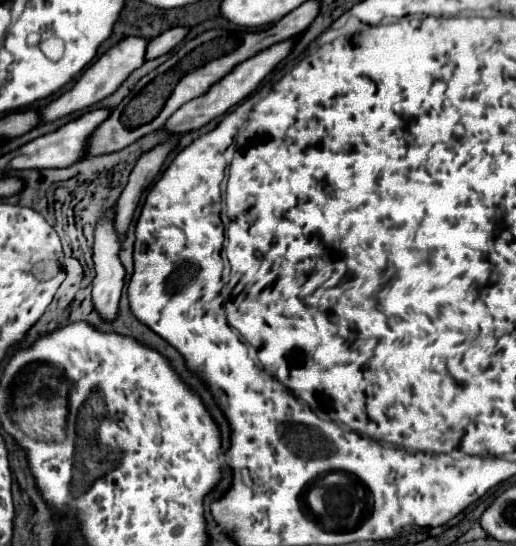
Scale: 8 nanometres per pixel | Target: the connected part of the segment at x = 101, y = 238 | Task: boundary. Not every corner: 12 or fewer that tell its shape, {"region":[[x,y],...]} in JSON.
{"region":[[114,210],[94,234],[94,310],[114,322],[124,286]]}

